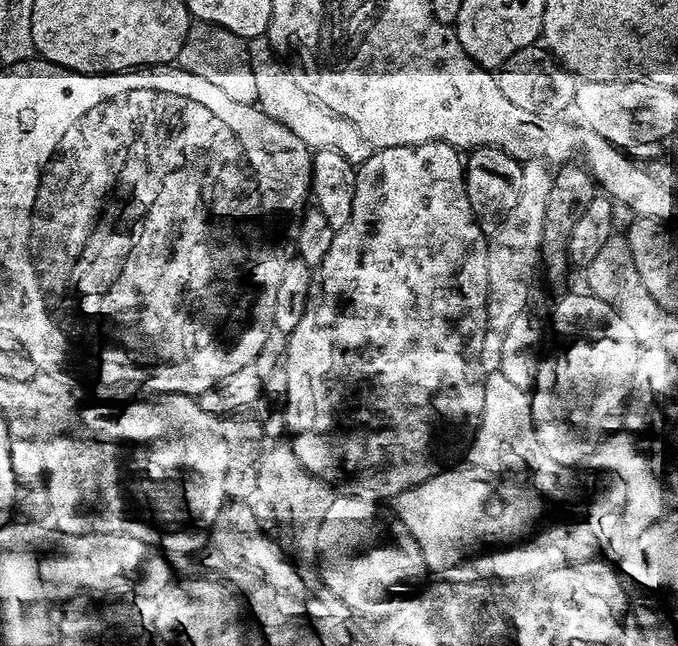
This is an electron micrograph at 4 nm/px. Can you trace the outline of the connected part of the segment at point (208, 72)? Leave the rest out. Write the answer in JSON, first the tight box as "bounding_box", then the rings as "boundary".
{"bounding_box":[175,22,258,104],"boundary":[[[196,22],[188,29],[188,37],[178,54],[175,63],[184,72],[198,74],[198,78],[206,78],[218,90],[223,90],[234,102],[256,104],[258,85],[254,83],[254,70],[248,60],[248,49],[245,41],[225,28],[217,28],[215,24]]]}

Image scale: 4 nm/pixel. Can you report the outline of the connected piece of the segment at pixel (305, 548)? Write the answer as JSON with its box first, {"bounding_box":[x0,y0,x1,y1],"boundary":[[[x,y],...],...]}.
{"bounding_box":[255,442,337,558],"boundary":[[[276,442],[268,447],[263,449],[265,452],[261,454],[260,460],[255,461],[258,470],[258,496],[274,506],[279,531],[284,532],[283,543],[287,551],[296,558],[315,557],[318,526],[322,526],[322,518],[326,518],[330,502],[336,500],[337,493],[333,485],[312,474],[298,460],[298,454],[294,454],[291,443]]]}

